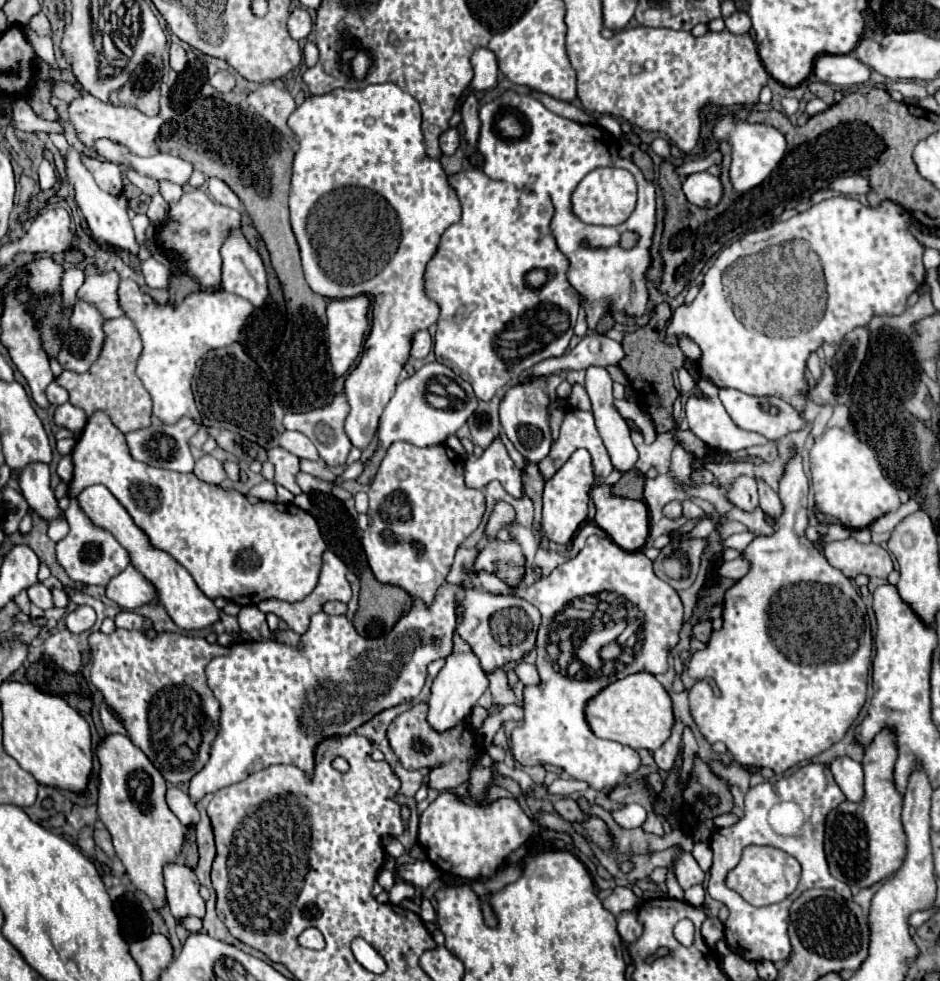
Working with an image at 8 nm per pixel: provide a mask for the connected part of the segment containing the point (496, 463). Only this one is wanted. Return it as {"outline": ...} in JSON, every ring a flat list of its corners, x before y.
{"outline":[[496,437,484,449,480,459,464,463,464,475,468,487,484,487,492,479,498,479,512,497,520,497,522,493,520,471,514,469,514,463,500,437]]}

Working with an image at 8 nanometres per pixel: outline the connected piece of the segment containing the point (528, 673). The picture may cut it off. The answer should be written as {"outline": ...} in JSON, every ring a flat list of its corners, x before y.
{"outline":[[520,663,516,667,516,675,518,679,524,683,524,685,538,685,540,683,540,675,538,675,538,669,536,665,528,665,528,663]]}

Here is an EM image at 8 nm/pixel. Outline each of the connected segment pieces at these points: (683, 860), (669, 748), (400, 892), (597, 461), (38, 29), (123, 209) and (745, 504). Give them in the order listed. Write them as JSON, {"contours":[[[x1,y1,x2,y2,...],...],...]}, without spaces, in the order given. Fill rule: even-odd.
{"contours":[[[682,853,676,861,674,861,674,875,680,883,682,889,688,889,692,885,698,885,704,881,704,871,700,869,700,865,696,863,696,859,692,857,692,853]],[[674,717,674,727,672,727,672,735,668,737,668,741,654,751,654,761,660,769,668,771,672,765,674,765,674,759,678,755,678,749,680,749,680,737,682,737,682,721,680,717]],[[396,882,394,887,390,889,390,903,398,905,402,899,410,899,416,895,416,889,406,882]],[[570,409,564,417,564,423,560,429,560,439,552,445,552,451,544,459,544,463,538,463,544,479,550,479,556,473,556,469,560,469,562,463,578,447,584,447,590,451,596,477,607,477,612,473,612,463,610,463,608,451,606,451,600,435,598,435,598,429,594,425,592,411]],[[40,11,40,13,36,13,34,17,30,17,28,27,30,27,34,33,38,33,40,37,52,37,50,21,48,21,48,17,46,17,42,11]],[[70,149,70,155,68,155,68,161,66,161,66,173,68,173,68,179,70,179,70,185,74,189,74,197,76,197,76,203,78,207,82,209,86,221,88,221,88,227,92,231,92,239,98,241,98,243,104,243,104,245,110,245,114,249,124,249,124,251,130,251,134,255,138,255,140,251,140,245,134,237,134,229,132,229,132,223,130,223,130,217,128,217,128,207,126,207,126,197,116,197,116,195,108,195,106,191,102,191,96,181,92,179,92,175,86,171,86,167,82,165,80,161,80,155,76,149]],[[747,476,737,478,726,497,736,507,744,511,752,512,759,507,757,483]]]}

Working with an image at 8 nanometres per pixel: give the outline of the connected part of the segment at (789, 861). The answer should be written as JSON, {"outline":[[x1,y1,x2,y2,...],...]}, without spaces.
{"outline":[[748,845,742,851,742,859,738,861,738,865,728,871,724,883,748,903,762,907,784,901,796,889,798,881,800,881,800,863,792,855,768,845]]}

